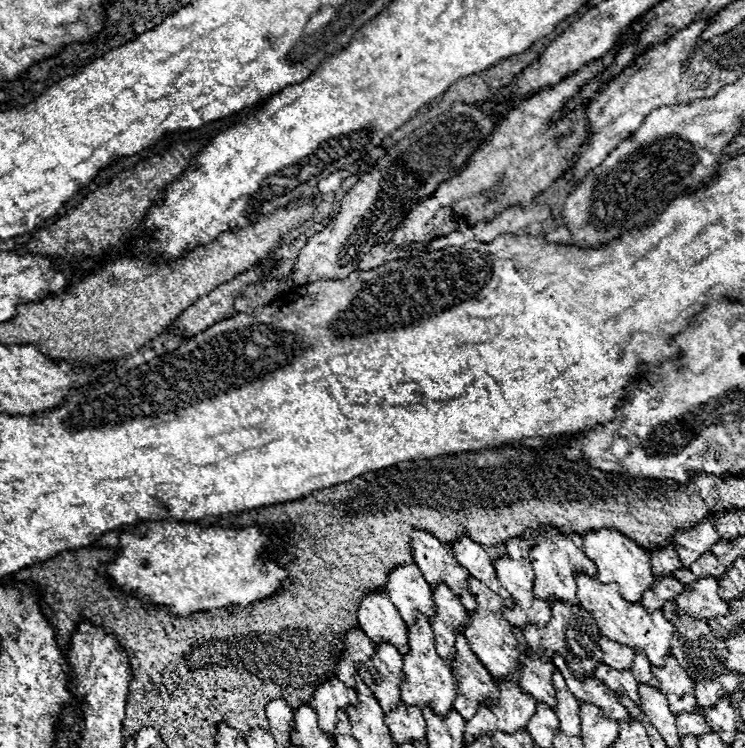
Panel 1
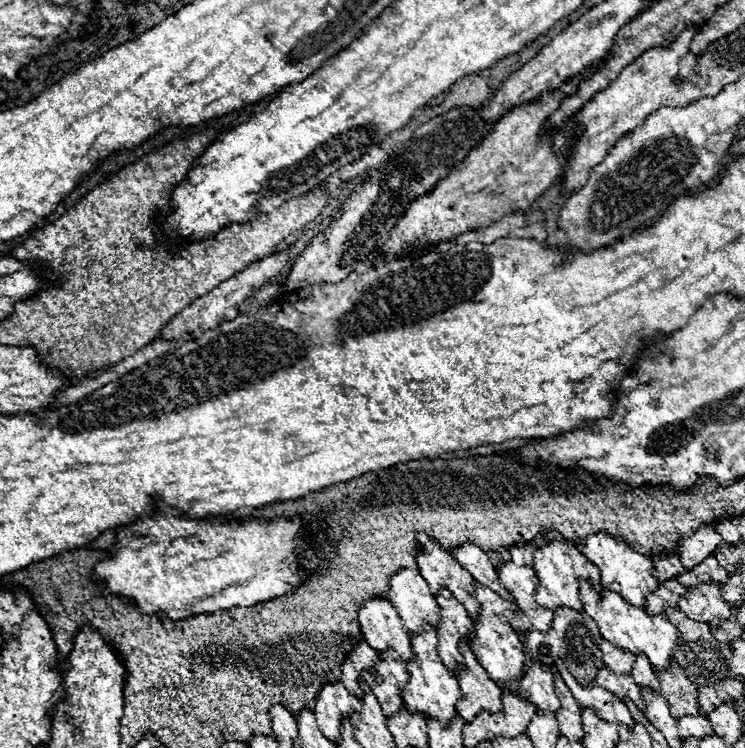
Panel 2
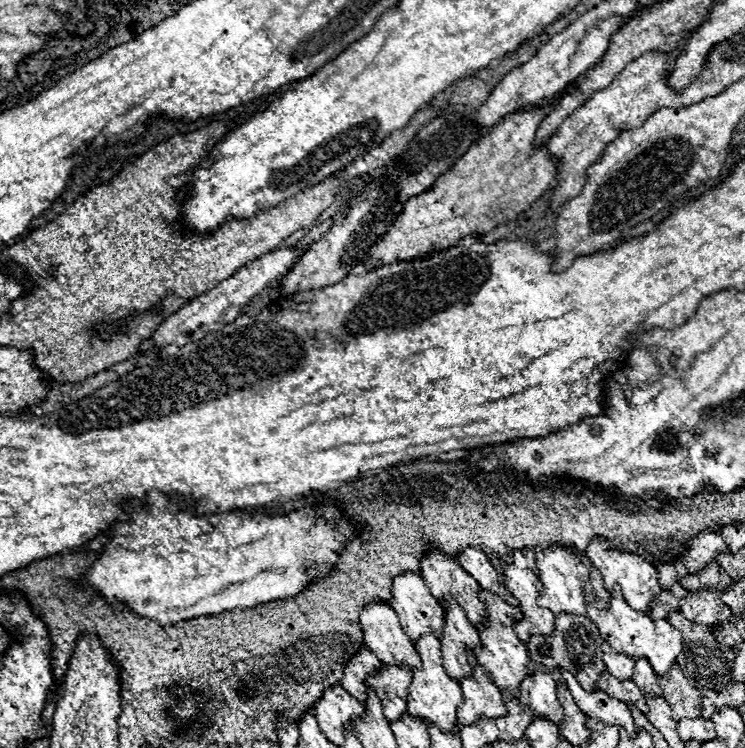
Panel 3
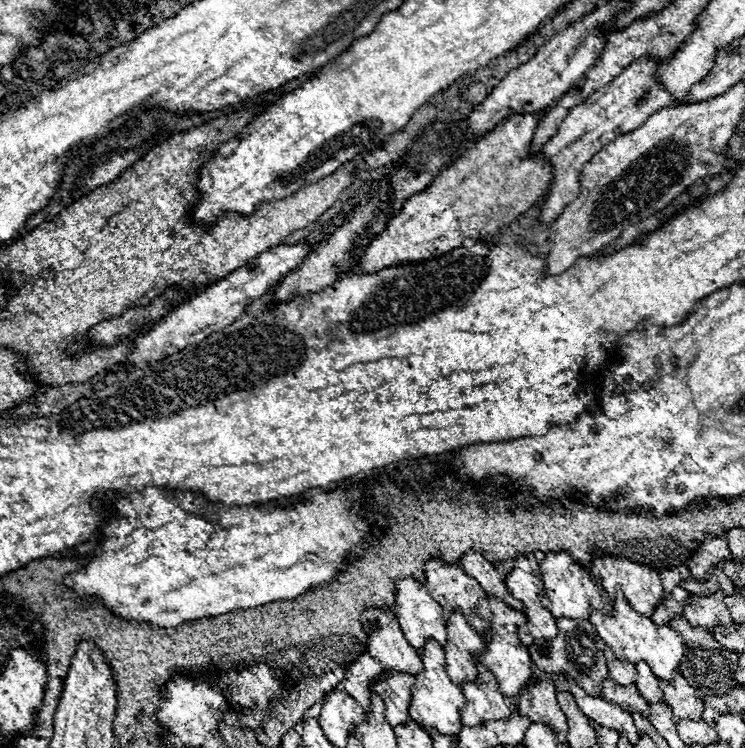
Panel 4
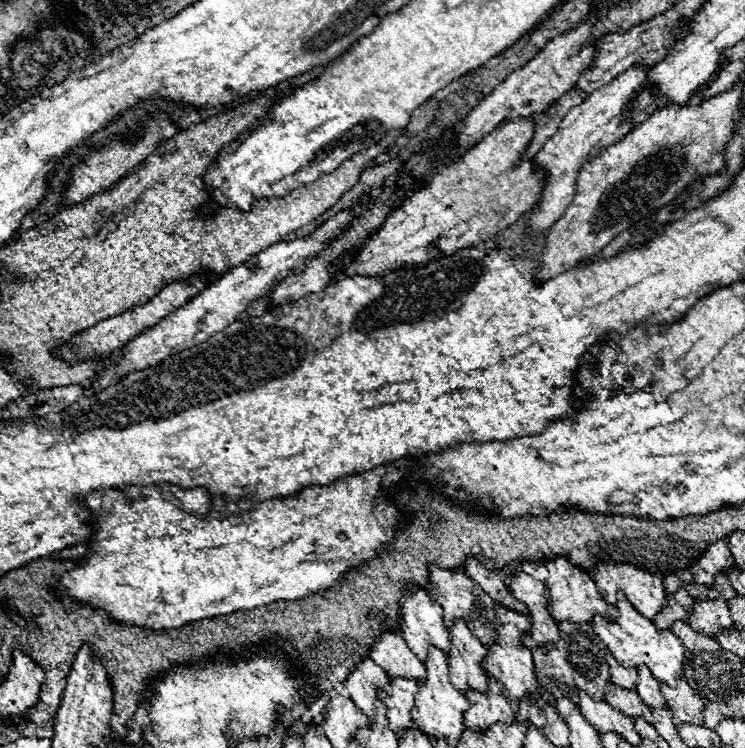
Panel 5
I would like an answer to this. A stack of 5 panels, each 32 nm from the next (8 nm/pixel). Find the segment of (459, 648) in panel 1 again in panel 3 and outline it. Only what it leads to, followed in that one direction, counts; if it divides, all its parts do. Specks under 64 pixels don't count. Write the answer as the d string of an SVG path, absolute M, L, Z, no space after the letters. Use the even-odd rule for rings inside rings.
M470 654L468 662L474 668L472 678L464 678L460 682L464 702L458 708L458 720L462 726L470 726L480 718L500 718L506 716L506 704L502 692L496 688L496 684L486 676L484 668L476 662L476 658Z

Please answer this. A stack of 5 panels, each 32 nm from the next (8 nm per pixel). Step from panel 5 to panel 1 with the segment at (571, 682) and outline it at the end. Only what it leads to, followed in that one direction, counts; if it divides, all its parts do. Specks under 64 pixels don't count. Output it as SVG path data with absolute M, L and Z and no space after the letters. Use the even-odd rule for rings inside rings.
M552 604L552 620L548 622L546 628L536 628L526 626L524 628L524 638L526 646L542 660L554 660L554 656L562 656L574 672L574 676L594 676L594 670L598 664L602 664L602 652L598 648L600 640L600 630L594 622L594 618L588 616L586 610L570 606L570 604Z

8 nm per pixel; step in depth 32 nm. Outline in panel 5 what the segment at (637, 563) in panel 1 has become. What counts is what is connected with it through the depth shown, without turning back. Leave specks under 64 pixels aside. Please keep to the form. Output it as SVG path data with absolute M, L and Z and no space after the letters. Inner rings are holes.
M602 564L602 568L596 570L594 582L608 604L616 606L618 592L624 592L634 608L650 620L654 620L662 608L668 606L662 580L650 576L648 572L640 572L640 568L630 564Z

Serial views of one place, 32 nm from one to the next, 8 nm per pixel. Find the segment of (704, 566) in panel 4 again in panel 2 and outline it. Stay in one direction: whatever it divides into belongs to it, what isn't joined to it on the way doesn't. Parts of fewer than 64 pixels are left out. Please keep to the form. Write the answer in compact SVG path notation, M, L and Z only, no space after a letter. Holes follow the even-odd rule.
M704 526L694 536L682 538L678 544L680 544L680 560L684 568L694 570L694 566L702 564L708 556L714 556L716 548L722 548L726 542L712 526Z

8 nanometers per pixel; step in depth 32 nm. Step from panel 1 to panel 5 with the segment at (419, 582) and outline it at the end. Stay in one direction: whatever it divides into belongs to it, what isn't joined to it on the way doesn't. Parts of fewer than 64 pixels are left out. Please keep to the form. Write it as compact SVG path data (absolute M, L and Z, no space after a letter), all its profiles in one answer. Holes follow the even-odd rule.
M412 590L400 602L402 636L408 648L420 662L428 658L428 646L440 648L444 654L450 650L450 638L442 624L442 608L428 596L426 590Z

